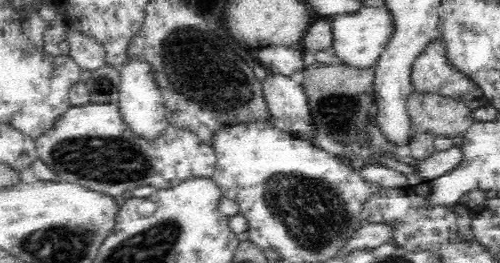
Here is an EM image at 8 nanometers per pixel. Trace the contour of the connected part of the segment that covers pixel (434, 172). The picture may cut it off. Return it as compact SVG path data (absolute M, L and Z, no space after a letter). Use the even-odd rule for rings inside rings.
M453 145L444 151L435 151L430 157L420 160L420 175L423 181L431 182L447 174L464 159L464 148Z

